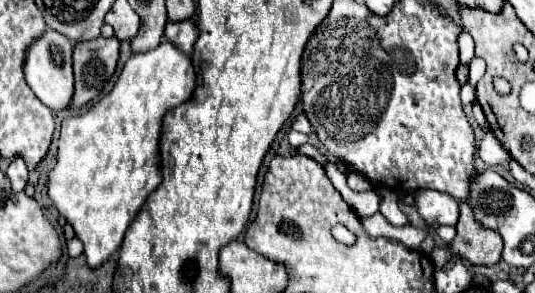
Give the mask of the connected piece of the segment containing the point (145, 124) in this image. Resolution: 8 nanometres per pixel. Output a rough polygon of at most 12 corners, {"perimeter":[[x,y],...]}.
{"perimeter":[[161,41],[61,123],[47,195],[89,269],[161,177],[191,59]]}

